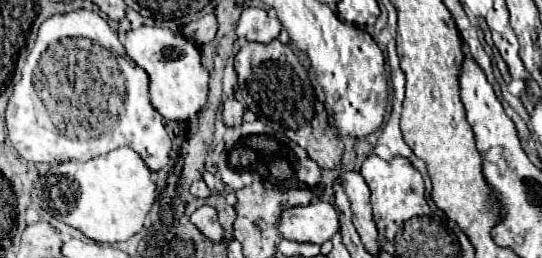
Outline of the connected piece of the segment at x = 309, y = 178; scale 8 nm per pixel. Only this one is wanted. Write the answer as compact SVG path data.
M314 160L302 162L302 164L298 166L296 174L298 174L298 180L304 182L306 186L314 186L314 184L320 182L320 166L318 166Z

